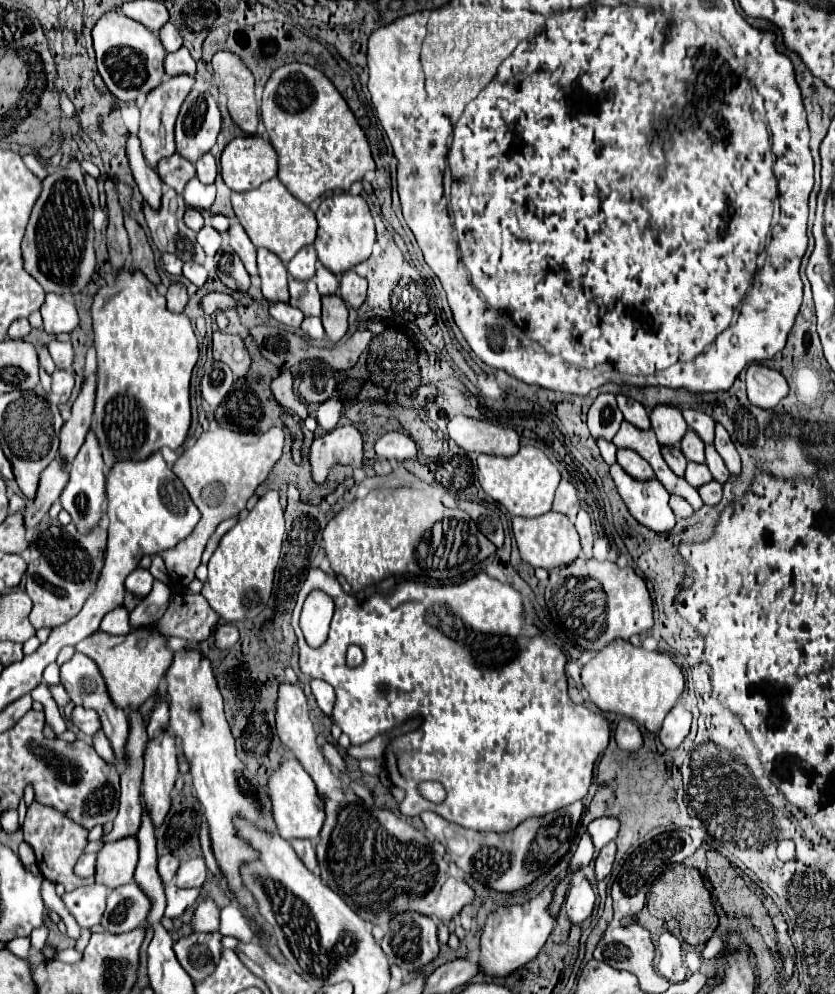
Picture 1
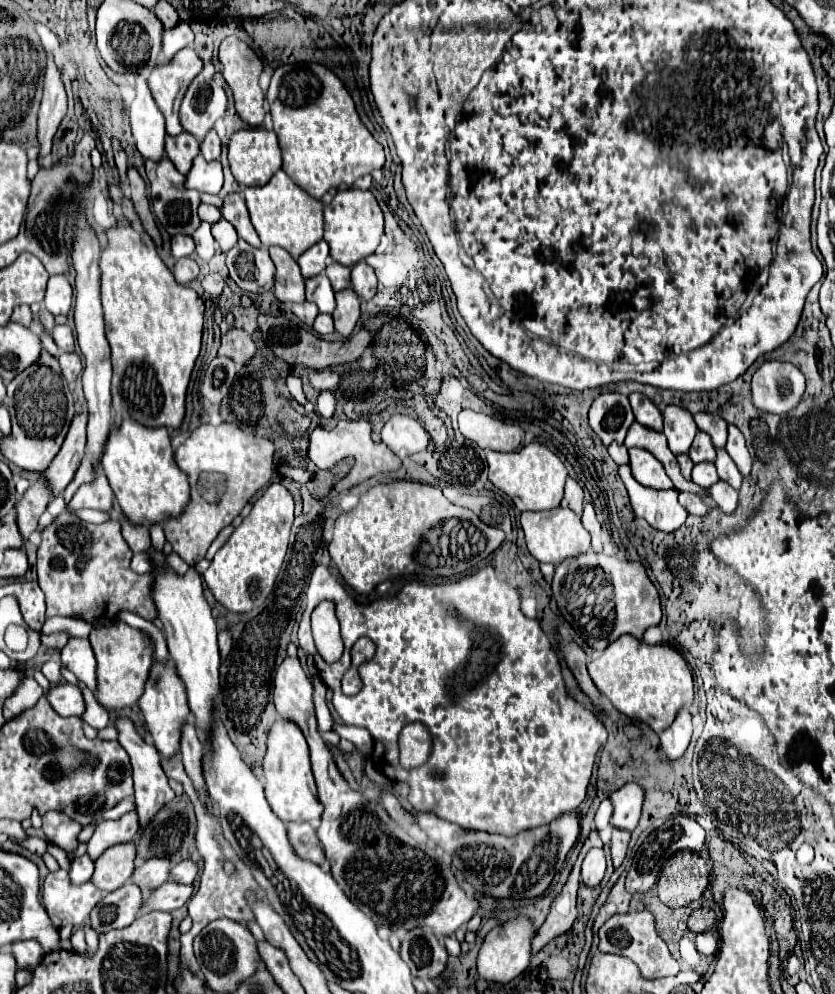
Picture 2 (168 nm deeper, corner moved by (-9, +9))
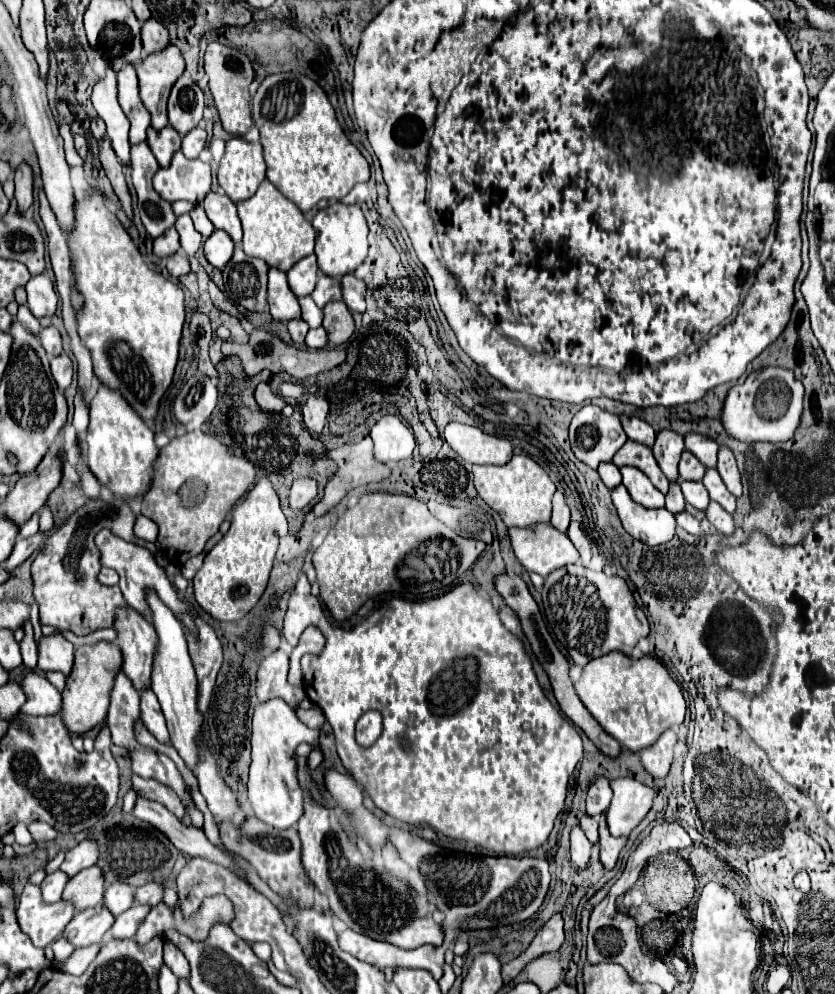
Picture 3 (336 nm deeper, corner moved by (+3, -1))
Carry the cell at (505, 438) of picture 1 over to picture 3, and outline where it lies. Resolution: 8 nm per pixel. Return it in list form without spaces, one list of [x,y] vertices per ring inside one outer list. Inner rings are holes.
[[[450,422],[444,430],[446,442],[470,464],[502,466],[512,458],[512,444],[506,438],[490,436],[476,426]]]

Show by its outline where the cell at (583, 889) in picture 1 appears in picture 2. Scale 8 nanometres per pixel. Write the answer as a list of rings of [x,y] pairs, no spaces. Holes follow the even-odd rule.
[[[590,848],[584,862],[582,862],[582,882],[586,886],[600,884],[606,872],[606,856],[602,848]]]

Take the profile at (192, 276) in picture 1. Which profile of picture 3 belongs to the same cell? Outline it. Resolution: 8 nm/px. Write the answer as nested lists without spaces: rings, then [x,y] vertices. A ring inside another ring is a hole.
[[[188,214],[178,216],[178,220],[176,220],[176,230],[178,230],[178,234],[180,234],[180,246],[182,246],[182,250],[184,250],[188,256],[194,256],[194,254],[200,250],[200,246],[202,246],[202,236],[200,236],[198,230],[194,228],[194,224],[192,224],[192,220],[190,220]]]

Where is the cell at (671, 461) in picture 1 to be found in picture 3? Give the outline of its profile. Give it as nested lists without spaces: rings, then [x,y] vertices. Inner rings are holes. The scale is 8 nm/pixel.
[[[670,482],[670,492],[666,494],[666,508],[676,514],[676,512],[682,512],[684,510],[684,496],[682,496],[682,490],[680,490],[680,482]]]

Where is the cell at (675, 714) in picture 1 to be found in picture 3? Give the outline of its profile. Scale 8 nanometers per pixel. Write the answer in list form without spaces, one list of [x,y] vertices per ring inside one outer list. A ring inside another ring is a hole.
[[[670,728],[658,738],[656,744],[640,752],[640,760],[652,776],[664,778],[668,774],[672,758],[674,758],[674,744],[676,744],[676,732]]]

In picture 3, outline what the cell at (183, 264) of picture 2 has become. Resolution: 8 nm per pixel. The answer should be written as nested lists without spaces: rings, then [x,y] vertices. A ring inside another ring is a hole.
[[[182,252],[170,256],[168,262],[166,262],[166,268],[168,268],[168,274],[170,274],[174,280],[178,280],[178,276],[184,276],[184,274],[190,272],[188,258],[186,258]]]

